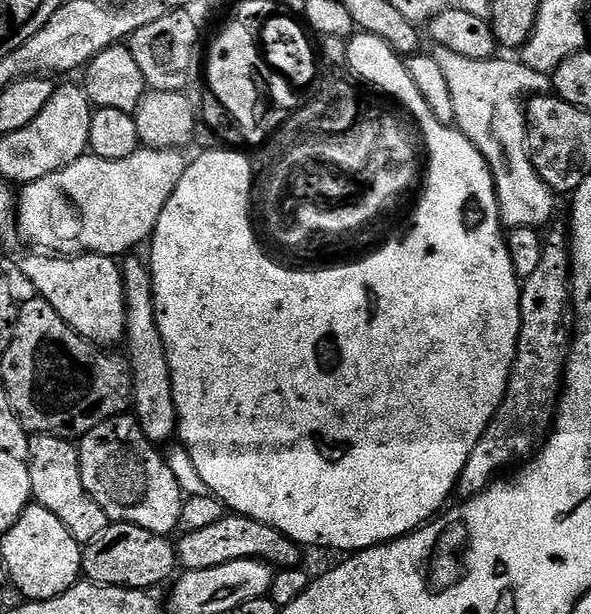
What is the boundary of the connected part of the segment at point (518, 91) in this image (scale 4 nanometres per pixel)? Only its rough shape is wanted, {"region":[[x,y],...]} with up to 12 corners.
{"region":[[435,44],[454,127],[493,174],[500,224],[550,225],[523,99],[552,77]]}

